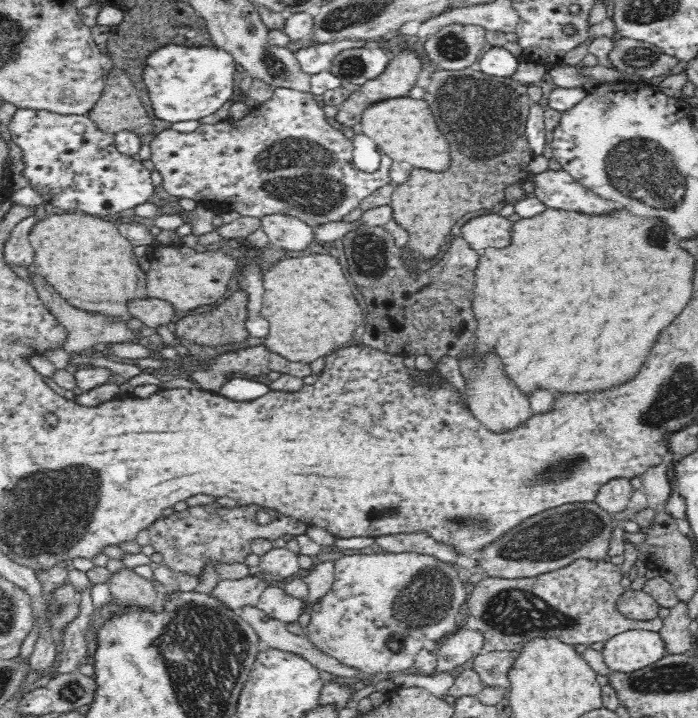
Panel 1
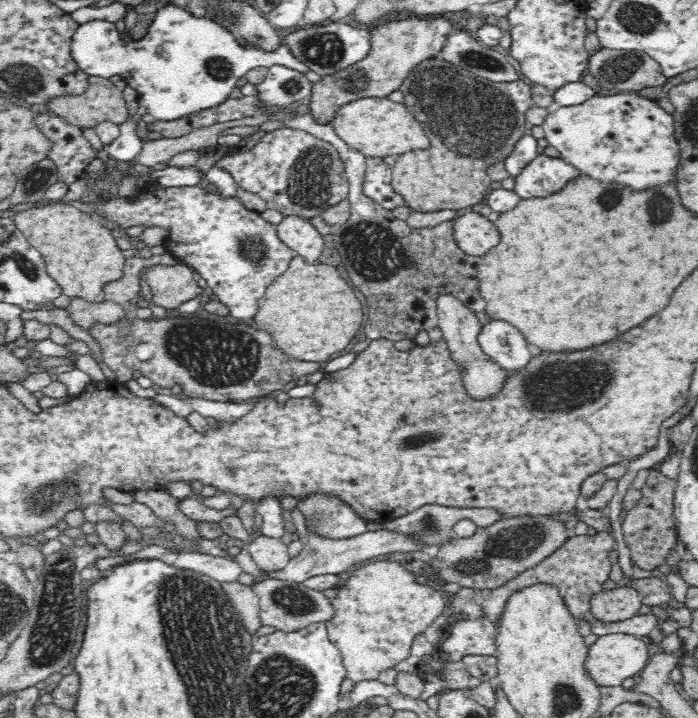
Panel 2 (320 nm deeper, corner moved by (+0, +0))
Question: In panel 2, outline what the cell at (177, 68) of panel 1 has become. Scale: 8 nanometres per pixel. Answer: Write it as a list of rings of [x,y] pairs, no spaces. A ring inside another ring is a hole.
[[[168,3],[167,8],[154,11],[151,30],[142,38],[134,39],[127,30],[119,33],[114,22],[104,20],[91,21],[82,24],[73,38],[72,56],[78,63],[79,70],[90,76],[110,78],[119,75],[128,86],[138,91],[140,103],[148,108],[148,114],[162,122],[173,122],[198,112],[208,111],[224,105],[230,99],[236,82],[248,71],[257,66],[271,67],[274,64],[286,65],[288,68],[302,72],[310,72],[310,67],[298,60],[288,46],[283,45],[276,52],[265,52],[254,47],[242,47],[229,31],[222,26],[206,19],[196,17],[176,4]]]

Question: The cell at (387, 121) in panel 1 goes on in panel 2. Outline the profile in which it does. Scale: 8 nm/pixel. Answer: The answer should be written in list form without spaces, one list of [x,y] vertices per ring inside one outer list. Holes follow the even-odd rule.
[[[362,98],[341,107],[332,120],[338,136],[350,146],[369,157],[398,157],[414,150],[428,150],[429,138],[404,104],[392,102],[388,98]]]

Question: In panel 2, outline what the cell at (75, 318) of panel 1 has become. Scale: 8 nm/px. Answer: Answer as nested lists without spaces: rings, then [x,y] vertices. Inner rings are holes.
[[[72,298],[65,311],[67,317],[84,331],[92,330],[94,324],[112,326],[127,320],[122,305],[108,300],[90,303],[82,298]]]

